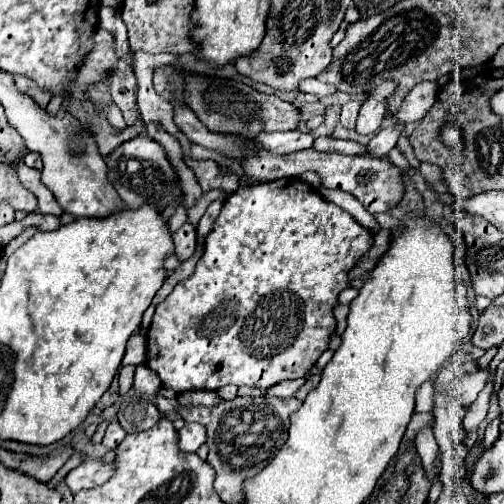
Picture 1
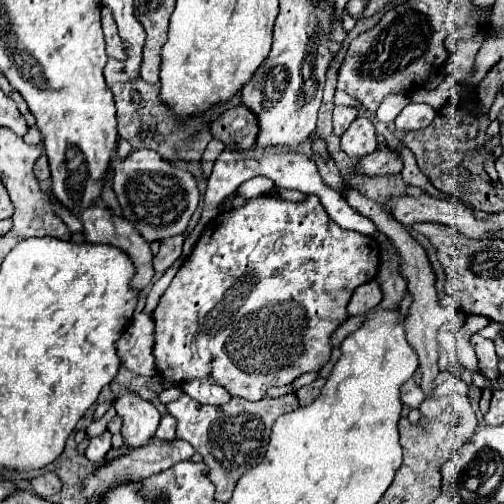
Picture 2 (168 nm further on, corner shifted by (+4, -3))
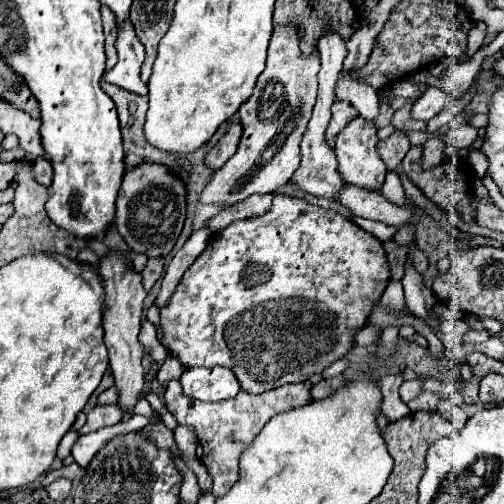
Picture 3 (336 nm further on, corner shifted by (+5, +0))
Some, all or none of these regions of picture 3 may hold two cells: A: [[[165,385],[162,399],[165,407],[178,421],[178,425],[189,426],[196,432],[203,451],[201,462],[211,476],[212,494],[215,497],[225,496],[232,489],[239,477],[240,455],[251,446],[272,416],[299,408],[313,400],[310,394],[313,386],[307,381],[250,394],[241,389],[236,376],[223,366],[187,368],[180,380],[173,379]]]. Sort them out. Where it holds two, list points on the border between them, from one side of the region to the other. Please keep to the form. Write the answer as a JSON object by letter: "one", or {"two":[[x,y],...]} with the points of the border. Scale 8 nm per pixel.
{"A":{"two":[[180,380],[182,390],[188,396],[201,401],[220,401],[232,397],[241,391]]}}

